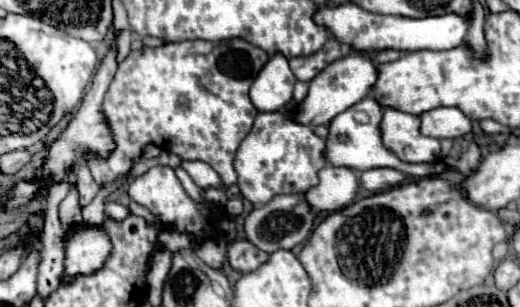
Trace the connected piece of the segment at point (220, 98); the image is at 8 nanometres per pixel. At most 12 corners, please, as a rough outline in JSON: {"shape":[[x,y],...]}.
{"shape":[[239,38],[145,46],[103,100],[129,178],[147,144],[237,182],[235,150],[269,60]]}

